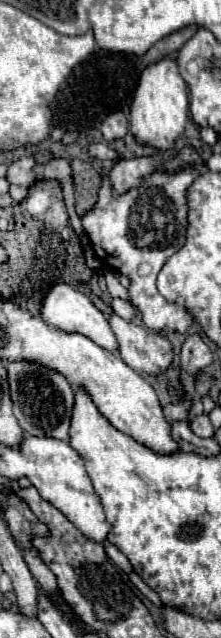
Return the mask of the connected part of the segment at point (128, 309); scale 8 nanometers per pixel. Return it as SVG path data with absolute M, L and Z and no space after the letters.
M114 299L114 301L112 301L112 309L114 309L116 315L120 315L120 317L126 319L126 321L130 321L130 319L134 317L134 313L136 313L134 305L128 303L128 301L122 301L122 299Z

